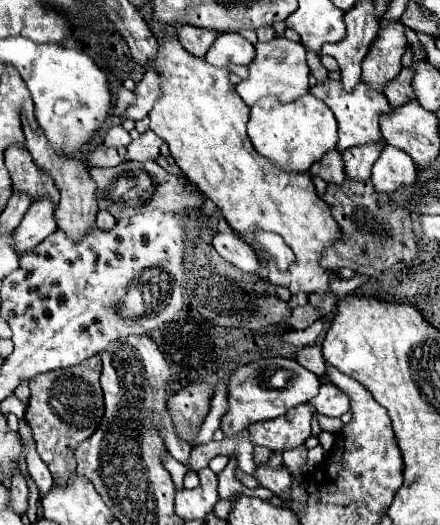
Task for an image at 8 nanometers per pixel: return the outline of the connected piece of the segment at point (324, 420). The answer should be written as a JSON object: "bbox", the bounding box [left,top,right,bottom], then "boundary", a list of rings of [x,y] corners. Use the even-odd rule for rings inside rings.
{"bbox":[315,412,341,432],"boundary":[[[315,412],[315,416],[317,416],[319,424],[321,424],[321,430],[327,430],[327,432],[339,432],[339,428],[341,428],[341,420],[339,420],[339,418],[329,418],[329,416],[317,414],[317,412]]]}

